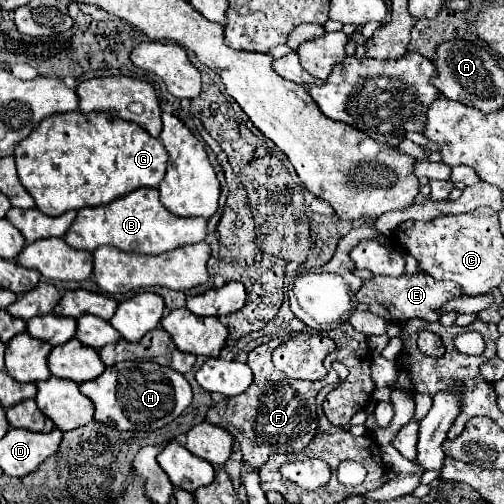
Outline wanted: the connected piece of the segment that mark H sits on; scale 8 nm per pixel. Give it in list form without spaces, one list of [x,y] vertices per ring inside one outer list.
[[[123,361],[107,367],[97,379],[79,385],[95,405],[95,421],[119,431],[155,431],[177,419],[191,403],[191,385],[187,379],[151,361]]]

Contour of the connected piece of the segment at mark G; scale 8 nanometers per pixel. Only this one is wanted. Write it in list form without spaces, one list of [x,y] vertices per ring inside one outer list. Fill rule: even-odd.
[[[107,113],[51,115],[17,145],[17,173],[23,187],[45,215],[111,203],[139,187],[159,187],[165,177],[167,151],[159,139],[131,121]]]

